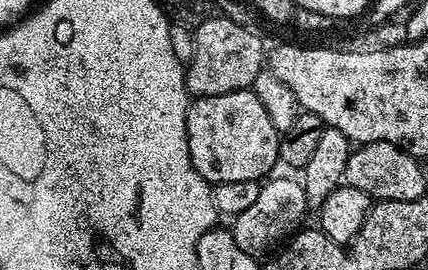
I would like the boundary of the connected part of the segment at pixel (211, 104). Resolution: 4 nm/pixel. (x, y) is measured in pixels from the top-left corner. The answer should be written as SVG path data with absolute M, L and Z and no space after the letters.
M253 89L224 92L220 96L204 96L194 98L186 108L186 135L188 136L188 152L192 156L192 164L200 176L211 184L231 182L232 180L252 180L258 182L271 173L270 169L279 165L278 139L280 132L272 124L264 104L254 95Z

